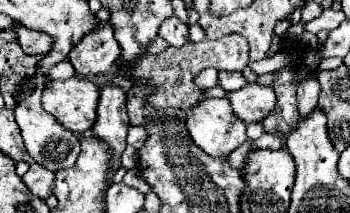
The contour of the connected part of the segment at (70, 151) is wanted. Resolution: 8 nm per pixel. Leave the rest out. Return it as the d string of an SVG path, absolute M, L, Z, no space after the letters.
M36 87L32 91L32 95L28 95L26 99L22 99L18 105L16 105L16 123L22 131L22 137L24 137L24 143L26 143L26 149L28 149L28 155L42 167L46 167L48 171L58 171L58 169L66 169L66 167L72 167L76 163L76 157L80 153L80 141L76 137L76 133L68 131L66 127L62 127L56 117L48 115L44 109L42 109L42 103L40 103L40 97L42 97L42 87Z

